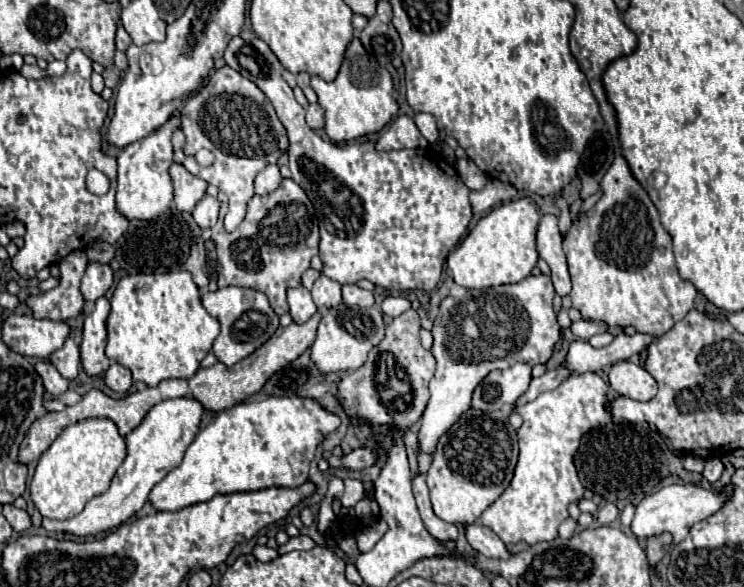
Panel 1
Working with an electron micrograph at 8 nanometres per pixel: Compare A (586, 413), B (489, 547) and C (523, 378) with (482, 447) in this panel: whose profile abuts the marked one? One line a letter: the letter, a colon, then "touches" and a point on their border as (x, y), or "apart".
A: touches (510, 478)
B: touches (470, 522)
C: touches (488, 410)

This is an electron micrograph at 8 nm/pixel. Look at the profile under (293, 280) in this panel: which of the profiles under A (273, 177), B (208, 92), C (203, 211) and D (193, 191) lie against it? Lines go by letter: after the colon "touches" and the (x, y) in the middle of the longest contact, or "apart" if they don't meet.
A: touches (270, 192)
B: touches (240, 222)
C: touches (217, 216)
D: apart

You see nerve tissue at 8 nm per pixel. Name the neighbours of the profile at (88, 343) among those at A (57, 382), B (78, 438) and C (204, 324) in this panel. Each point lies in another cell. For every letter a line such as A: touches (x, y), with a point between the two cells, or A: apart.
A: apart
B: apart
C: touches (106, 333)

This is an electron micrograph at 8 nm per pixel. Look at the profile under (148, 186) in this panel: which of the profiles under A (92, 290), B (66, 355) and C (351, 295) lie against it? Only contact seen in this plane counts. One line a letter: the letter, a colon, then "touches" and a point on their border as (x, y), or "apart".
A: apart
B: apart
C: apart

